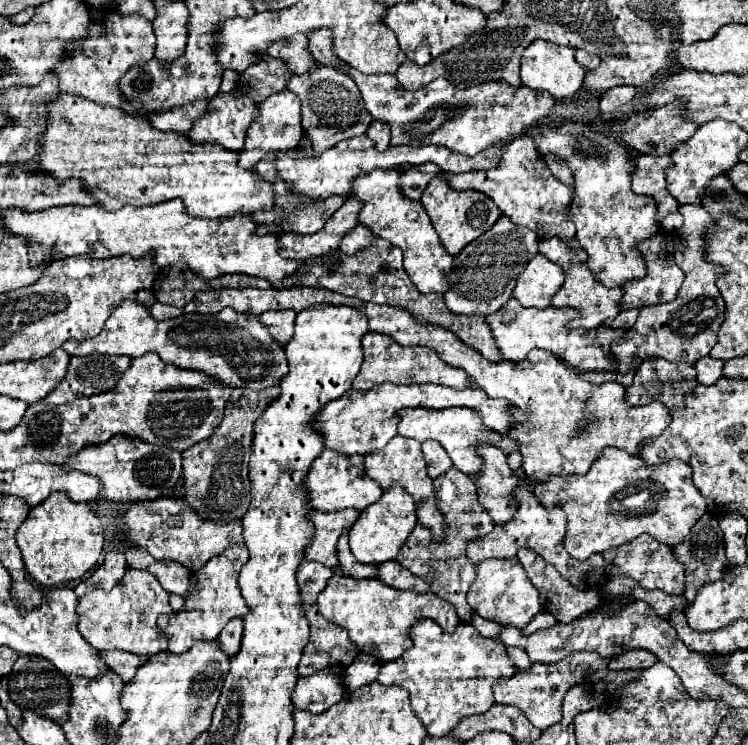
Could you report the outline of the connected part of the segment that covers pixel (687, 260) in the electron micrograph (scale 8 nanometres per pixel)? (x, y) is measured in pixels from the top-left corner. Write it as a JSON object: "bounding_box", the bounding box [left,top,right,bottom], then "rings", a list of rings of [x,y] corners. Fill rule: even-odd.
{"bounding_box":[610,205,726,373],"rings":[[[682,205],[682,227],[672,233],[674,237],[674,261],[684,271],[686,279],[674,301],[640,309],[636,323],[626,331],[624,341],[614,341],[610,351],[618,359],[618,373],[628,373],[634,361],[644,361],[650,357],[662,357],[672,363],[696,363],[706,357],[718,341],[718,329],[724,321],[726,305],[716,287],[716,279],[722,269],[704,261],[704,231],[712,225],[708,211],[702,205]]]}

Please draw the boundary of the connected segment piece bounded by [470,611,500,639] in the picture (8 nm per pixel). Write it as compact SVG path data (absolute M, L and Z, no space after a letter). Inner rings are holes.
M472 611L472 617L470 617L470 623L478 629L478 633L482 633L484 637L498 637L500 633L500 625L494 623L494 621L488 621L484 617L480 617L476 611Z

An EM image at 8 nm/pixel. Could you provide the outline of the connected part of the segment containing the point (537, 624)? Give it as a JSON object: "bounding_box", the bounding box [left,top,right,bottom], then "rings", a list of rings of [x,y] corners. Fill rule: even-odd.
{"bounding_box":[524,611,556,631],"rings":[[[540,611],[540,613],[524,627],[524,631],[530,631],[530,629],[542,629],[542,627],[548,627],[548,625],[554,625],[554,623],[556,623],[556,619],[554,619],[550,613]]]}

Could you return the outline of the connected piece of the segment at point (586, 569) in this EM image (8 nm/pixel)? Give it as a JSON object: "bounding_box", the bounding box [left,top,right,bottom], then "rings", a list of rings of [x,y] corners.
{"bounding_box":[466,487,604,589],"rings":[[[518,487],[518,489],[512,491],[512,495],[518,501],[518,509],[516,509],[514,517],[504,525],[496,525],[492,529],[492,533],[488,533],[486,537],[478,537],[478,539],[470,541],[468,547],[466,547],[466,557],[470,557],[470,561],[474,561],[474,563],[480,563],[480,561],[492,559],[492,557],[510,559],[510,557],[516,557],[518,549],[526,547],[526,549],[538,553],[546,563],[554,565],[556,571],[564,579],[574,583],[576,587],[590,589],[592,585],[596,585],[598,577],[602,577],[602,573],[604,573],[604,565],[602,565],[604,559],[602,559],[602,555],[596,553],[594,557],[590,557],[590,561],[574,561],[574,557],[570,557],[566,553],[566,549],[562,547],[564,533],[566,533],[566,513],[562,509],[548,511],[546,507],[542,507],[538,503],[534,493],[528,491],[528,489]]]}

